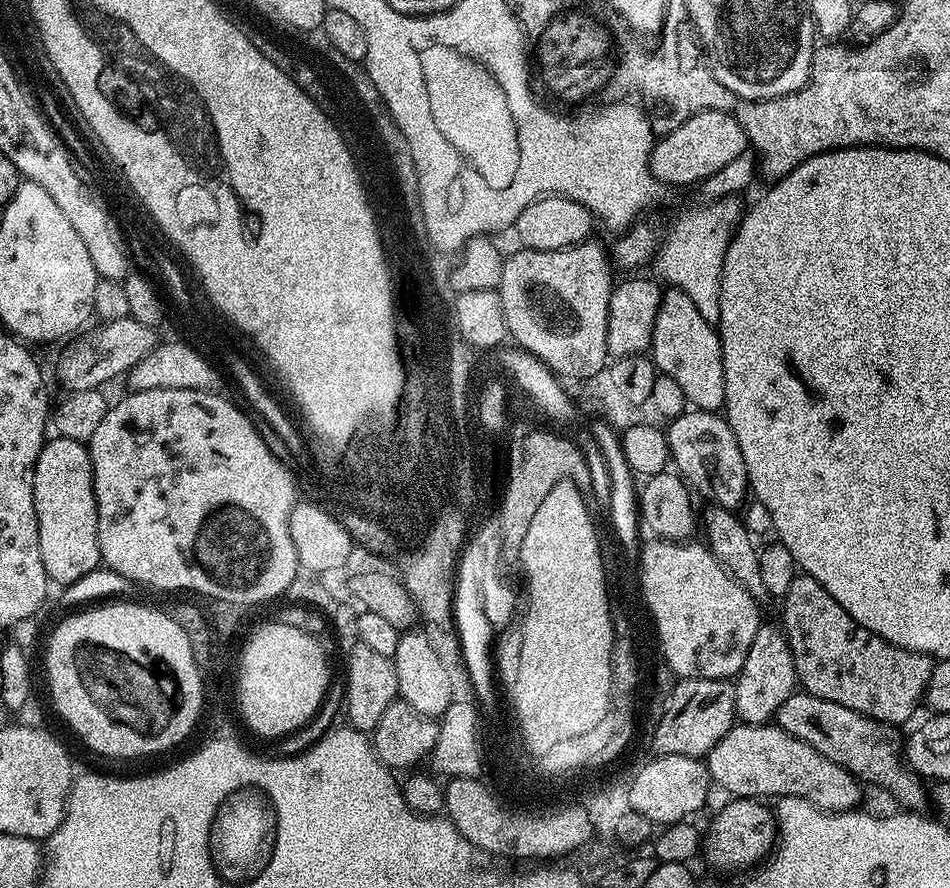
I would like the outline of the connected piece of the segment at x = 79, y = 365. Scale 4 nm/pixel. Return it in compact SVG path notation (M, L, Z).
M131 316L99 326L101 328L93 332L85 331L79 338L73 339L69 343L73 344L65 350L60 360L60 380L68 387L69 393L99 389L107 380L115 376L123 377L135 364L142 362L142 358L146 358L146 354L150 354L158 343L157 329L142 326L142 322L133 320Z

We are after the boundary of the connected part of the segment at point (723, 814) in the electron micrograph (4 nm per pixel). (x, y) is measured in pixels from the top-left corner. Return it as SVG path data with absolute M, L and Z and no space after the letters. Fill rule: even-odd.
M732 798L717 814L702 836L702 860L720 872L745 871L744 864L756 866L773 851L778 839L778 824L767 803L756 798Z

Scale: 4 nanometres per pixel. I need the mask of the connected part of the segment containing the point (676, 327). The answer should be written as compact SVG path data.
M669 287L663 293L658 318L654 322L650 359L663 375L678 382L689 405L702 412L720 412L724 407L726 382L722 370L720 333L706 322L694 302L682 290Z

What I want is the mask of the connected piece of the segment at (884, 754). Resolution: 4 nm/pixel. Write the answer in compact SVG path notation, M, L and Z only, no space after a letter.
M803 690L793 692L782 706L778 706L774 717L775 727L786 730L794 738L806 742L806 746L814 746L818 754L830 758L830 762L838 762L838 766L845 768L850 775L865 785L877 784L880 788L885 788L898 803L901 809L907 810L912 814L920 814L925 811L924 807L929 807L930 792L926 787L925 781L918 775L913 768L906 763L906 744L895 727L890 724L883 724L866 714L858 714L858 710L850 710L850 706L838 706L838 702L830 702L826 698L818 698L814 694Z

